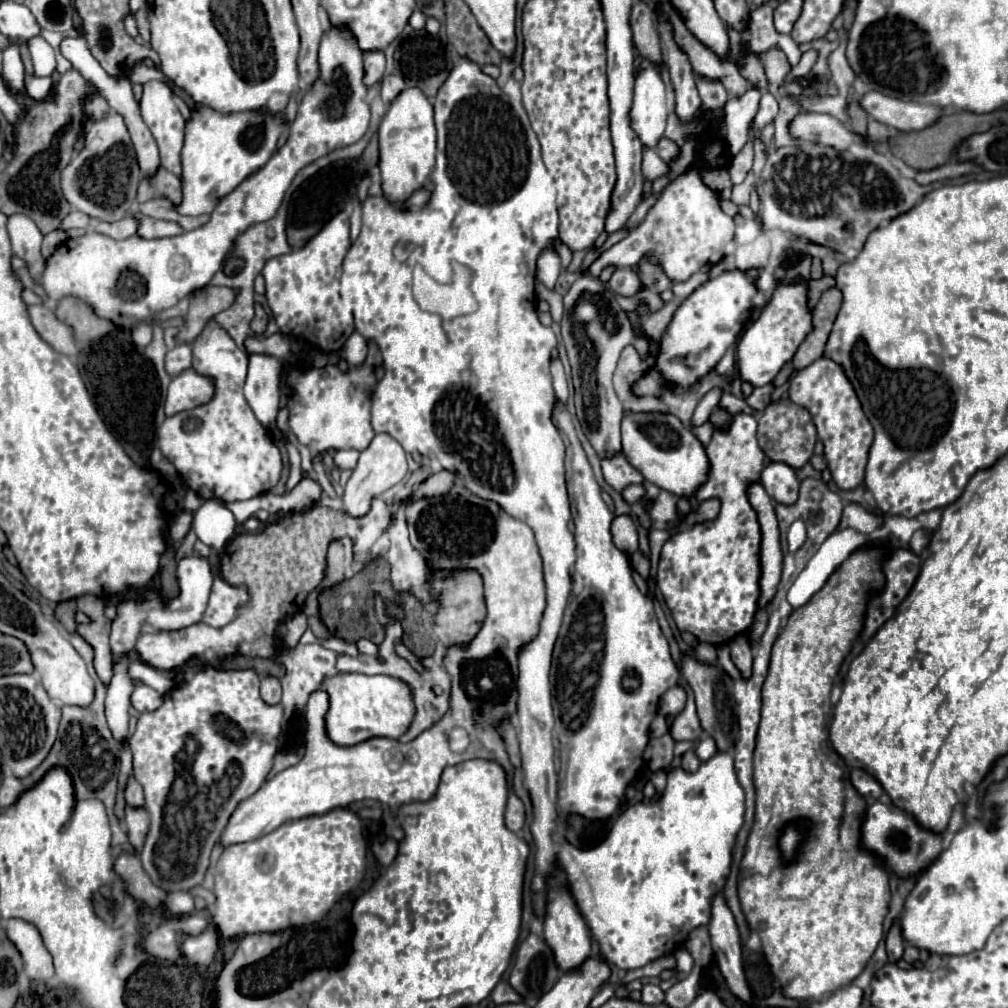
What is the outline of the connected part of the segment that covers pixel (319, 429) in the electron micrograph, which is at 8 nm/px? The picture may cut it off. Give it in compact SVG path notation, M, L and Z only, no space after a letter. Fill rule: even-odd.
M369 343L369 353L359 367L351 367L341 373L333 371L329 379L329 365L323 369L307 369L307 371L291 371L287 377L293 395L287 401L289 409L289 429L297 435L297 439L307 445L311 451L329 451L329 449L357 449L363 451L375 431L369 423L371 411L371 395L377 385L375 367L383 363L379 347Z

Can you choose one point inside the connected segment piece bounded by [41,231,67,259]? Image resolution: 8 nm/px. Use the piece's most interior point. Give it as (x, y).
(51, 241)

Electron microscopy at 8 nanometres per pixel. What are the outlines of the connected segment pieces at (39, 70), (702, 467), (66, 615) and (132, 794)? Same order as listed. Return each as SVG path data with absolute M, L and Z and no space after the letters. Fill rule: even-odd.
M31 37L29 39L29 51L35 65L35 75L47 77L53 73L55 67L55 51L43 37Z
M623 413L621 439L621 453L625 459L641 471L647 481L661 489L667 489L679 497L689 497L699 489L699 483L707 479L705 447L695 439L691 429L671 413Z
M71 599L71 601L63 601L63 603L59 603L57 607L55 607L55 611L53 611L53 617L55 617L55 621L59 623L59 625L63 625L69 633L75 633L75 629L77 629L77 623L75 623L75 611L77 611L77 603Z
M129 777L129 783L127 783L127 791L125 791L125 799L131 807L145 807L145 799L143 799L143 787L139 787L139 783Z

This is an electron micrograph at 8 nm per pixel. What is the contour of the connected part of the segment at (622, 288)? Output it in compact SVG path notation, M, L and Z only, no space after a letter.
M615 269L611 279L609 279L609 287L619 293L619 295L633 295L639 289L639 279L631 269Z

